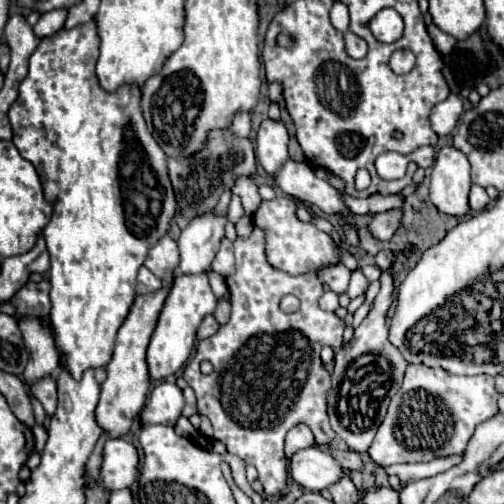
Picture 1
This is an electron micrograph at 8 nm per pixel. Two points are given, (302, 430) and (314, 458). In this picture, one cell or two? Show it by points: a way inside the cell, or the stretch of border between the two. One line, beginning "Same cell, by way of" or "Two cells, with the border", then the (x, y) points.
Two cells, with the border (288, 461), (292, 459), (293, 454), (296, 454), (298, 451), (309, 449), (310, 447), (315, 447), (316, 445)

